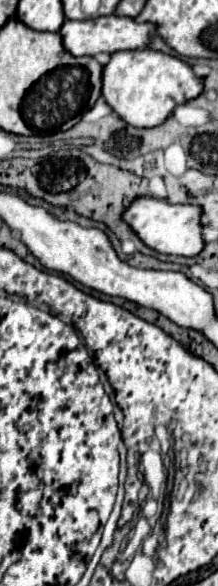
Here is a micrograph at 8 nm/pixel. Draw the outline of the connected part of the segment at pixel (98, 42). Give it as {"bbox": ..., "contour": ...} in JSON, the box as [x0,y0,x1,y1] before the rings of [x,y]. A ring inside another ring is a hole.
{"bbox":[60,17,154,57],"contour":[[[96,17],[88,21],[70,21],[66,19],[64,25],[60,27],[62,35],[62,45],[68,53],[72,55],[90,55],[94,57],[96,53],[114,53],[114,51],[124,51],[124,49],[142,49],[150,41],[150,33],[154,31],[154,25],[150,23],[136,23],[130,17]]]}

